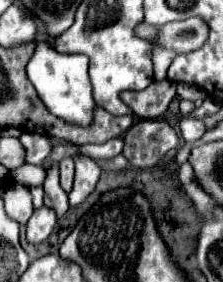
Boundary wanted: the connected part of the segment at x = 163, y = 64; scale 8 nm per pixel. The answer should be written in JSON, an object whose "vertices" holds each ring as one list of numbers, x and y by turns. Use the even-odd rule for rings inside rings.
{"vertices":[[156,47,152,51,152,61,154,61,154,77,158,81,166,79,166,71,170,67,170,61,176,57,178,53,174,53,172,49,166,49,166,47]]}

